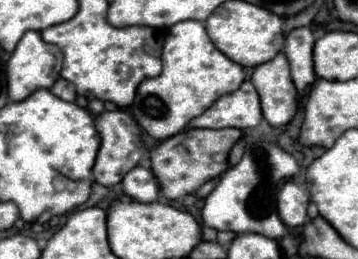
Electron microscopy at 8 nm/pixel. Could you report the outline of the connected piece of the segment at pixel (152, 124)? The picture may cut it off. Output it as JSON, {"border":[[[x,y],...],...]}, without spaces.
{"border":[[[182,21],[168,29],[162,65],[164,69],[158,77],[144,79],[138,85],[136,99],[130,107],[138,125],[158,141],[184,131],[192,117],[204,113],[216,97],[236,91],[244,81],[244,69],[214,47],[202,21]]]}

